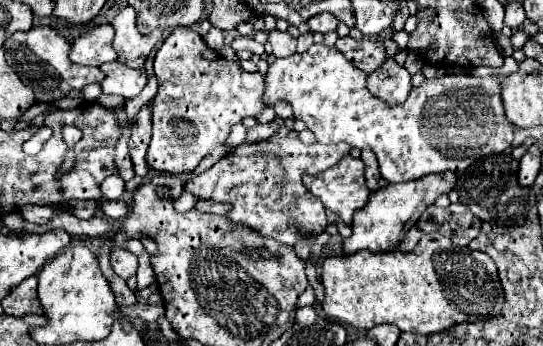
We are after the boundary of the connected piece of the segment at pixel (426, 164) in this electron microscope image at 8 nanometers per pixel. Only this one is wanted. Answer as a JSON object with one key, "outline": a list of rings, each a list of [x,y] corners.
{"outline":[[[313,44],[303,54],[293,54],[289,58],[279,58],[269,66],[265,76],[265,106],[273,106],[279,100],[285,100],[293,108],[293,118],[303,120],[307,130],[315,134],[319,144],[347,142],[353,148],[371,148],[379,162],[381,178],[389,184],[409,182],[423,178],[427,174],[439,174],[445,170],[463,172],[477,158],[505,152],[513,142],[513,124],[507,122],[503,114],[503,100],[499,98],[499,80],[501,78],[475,78],[449,74],[433,80],[425,80],[421,86],[413,88],[405,104],[387,106],[379,98],[371,96],[365,86],[367,74],[355,70],[339,50],[325,44]]]}

